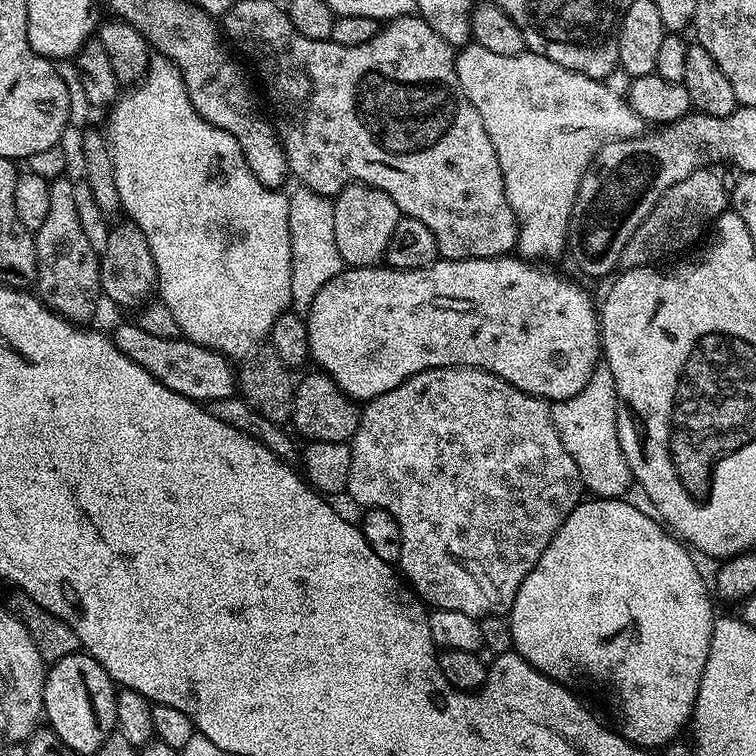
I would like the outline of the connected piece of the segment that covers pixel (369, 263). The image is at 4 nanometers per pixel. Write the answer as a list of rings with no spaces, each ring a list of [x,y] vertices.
[[[349,182],[332,200],[332,209],[334,210],[334,242],[345,265],[349,268],[370,268],[379,265],[385,259],[390,238],[394,234],[394,226],[398,226],[398,222],[402,219],[402,213],[398,210],[394,198],[368,184]]]

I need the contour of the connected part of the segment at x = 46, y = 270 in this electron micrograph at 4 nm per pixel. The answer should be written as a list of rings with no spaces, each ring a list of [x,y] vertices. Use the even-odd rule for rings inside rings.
[[[61,178],[50,183],[50,211],[42,221],[42,226],[34,234],[36,242],[36,279],[35,291],[40,303],[51,312],[65,316],[73,324],[87,325],[88,320],[96,312],[96,303],[102,300],[100,291],[100,257],[90,246],[86,233],[82,230],[82,222],[78,222],[78,210],[74,203],[74,183],[71,179]]]

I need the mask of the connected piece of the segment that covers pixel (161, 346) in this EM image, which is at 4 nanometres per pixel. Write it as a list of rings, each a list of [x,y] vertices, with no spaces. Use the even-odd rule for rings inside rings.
[[[139,323],[120,324],[110,332],[112,341],[126,358],[138,362],[142,370],[154,374],[162,386],[174,390],[197,402],[211,402],[233,395],[238,388],[238,376],[229,357],[183,338],[158,338],[155,334],[146,334]]]

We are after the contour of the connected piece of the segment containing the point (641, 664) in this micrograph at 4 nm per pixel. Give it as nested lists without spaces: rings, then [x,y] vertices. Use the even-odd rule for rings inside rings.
[[[588,498],[573,510],[566,518],[566,522],[562,522],[550,546],[546,546],[542,558],[538,558],[538,566],[530,570],[530,574],[522,582],[514,598],[510,613],[512,646],[522,658],[526,658],[526,662],[530,662],[530,666],[534,666],[552,680],[572,682],[568,680],[580,680],[585,672],[594,683],[605,684],[616,695],[616,704],[620,707],[620,725],[618,725],[620,735],[640,748],[655,750],[663,744],[671,745],[679,737],[676,735],[683,728],[685,731],[689,727],[694,702],[698,698],[698,686],[702,682],[702,670],[706,666],[706,658],[710,650],[714,619],[713,597],[710,595],[709,585],[708,588],[704,585],[704,576],[700,573],[699,566],[692,561],[693,553],[655,515],[647,516],[642,509],[635,508],[634,505],[627,504],[628,502],[624,498],[614,500]]]

